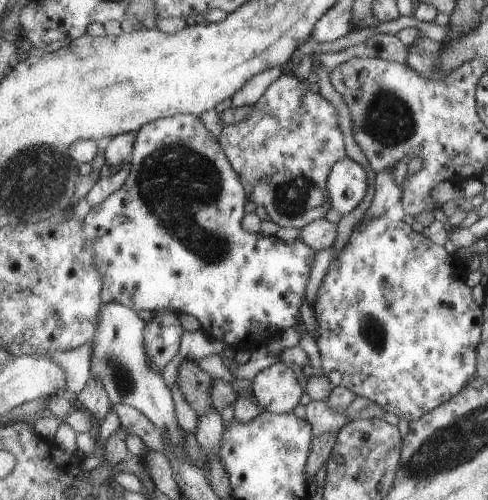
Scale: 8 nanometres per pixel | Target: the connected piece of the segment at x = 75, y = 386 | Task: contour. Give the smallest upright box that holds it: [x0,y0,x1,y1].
[50,341,92,400]

